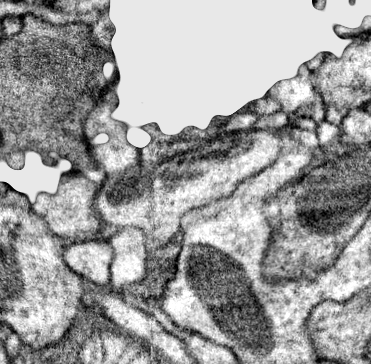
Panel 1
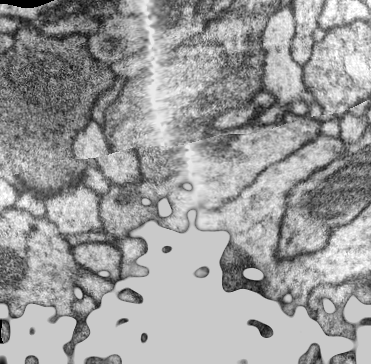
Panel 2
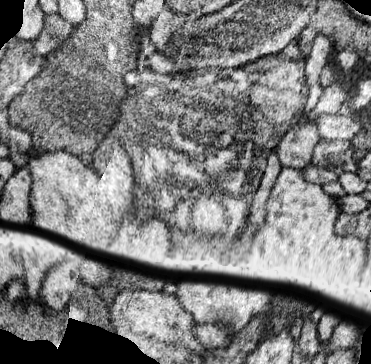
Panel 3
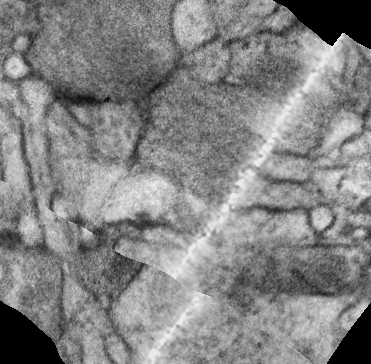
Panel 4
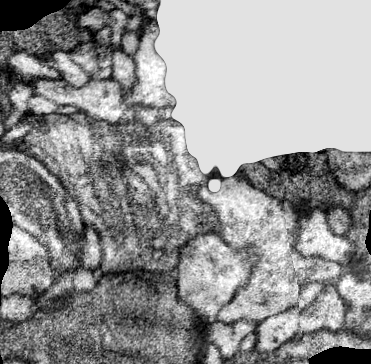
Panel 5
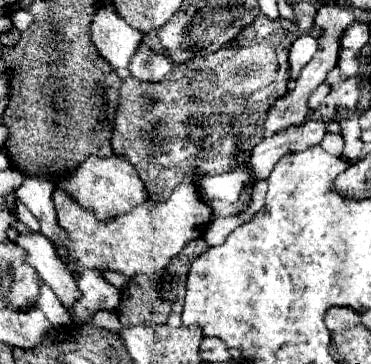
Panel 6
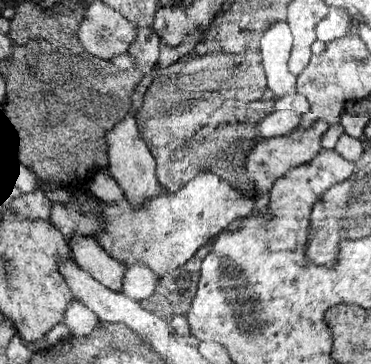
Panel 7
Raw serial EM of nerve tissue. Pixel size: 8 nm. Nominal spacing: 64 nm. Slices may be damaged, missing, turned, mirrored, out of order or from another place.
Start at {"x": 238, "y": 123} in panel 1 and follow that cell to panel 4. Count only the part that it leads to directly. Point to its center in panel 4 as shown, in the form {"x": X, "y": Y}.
{"x": 290, "y": 167}

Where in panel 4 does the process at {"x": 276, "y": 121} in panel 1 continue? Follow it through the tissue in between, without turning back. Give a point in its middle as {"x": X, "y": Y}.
{"x": 328, "y": 180}

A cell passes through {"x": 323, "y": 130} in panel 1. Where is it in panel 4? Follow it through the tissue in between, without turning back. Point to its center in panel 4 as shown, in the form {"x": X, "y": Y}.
{"x": 321, "y": 218}

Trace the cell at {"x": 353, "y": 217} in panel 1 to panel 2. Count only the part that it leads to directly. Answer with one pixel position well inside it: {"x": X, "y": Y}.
{"x": 332, "y": 197}

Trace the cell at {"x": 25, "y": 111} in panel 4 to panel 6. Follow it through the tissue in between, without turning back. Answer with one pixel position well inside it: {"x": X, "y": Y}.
{"x": 24, "y": 215}

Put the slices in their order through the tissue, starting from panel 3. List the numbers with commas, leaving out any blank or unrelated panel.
3, 5, 6, 4, 7, 2, 1

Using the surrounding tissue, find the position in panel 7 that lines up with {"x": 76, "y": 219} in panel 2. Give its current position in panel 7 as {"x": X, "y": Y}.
{"x": 85, "y": 222}

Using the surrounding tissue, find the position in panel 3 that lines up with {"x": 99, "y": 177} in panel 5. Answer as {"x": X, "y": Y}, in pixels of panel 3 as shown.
{"x": 231, "y": 103}

